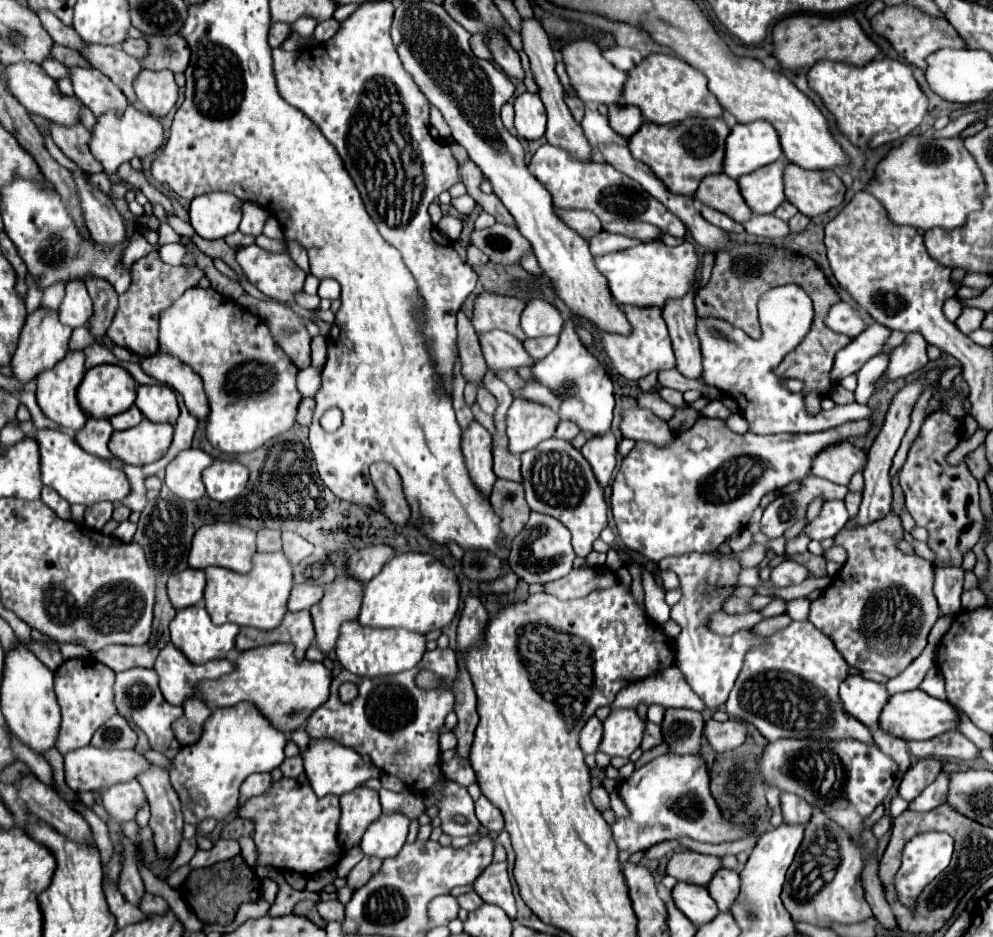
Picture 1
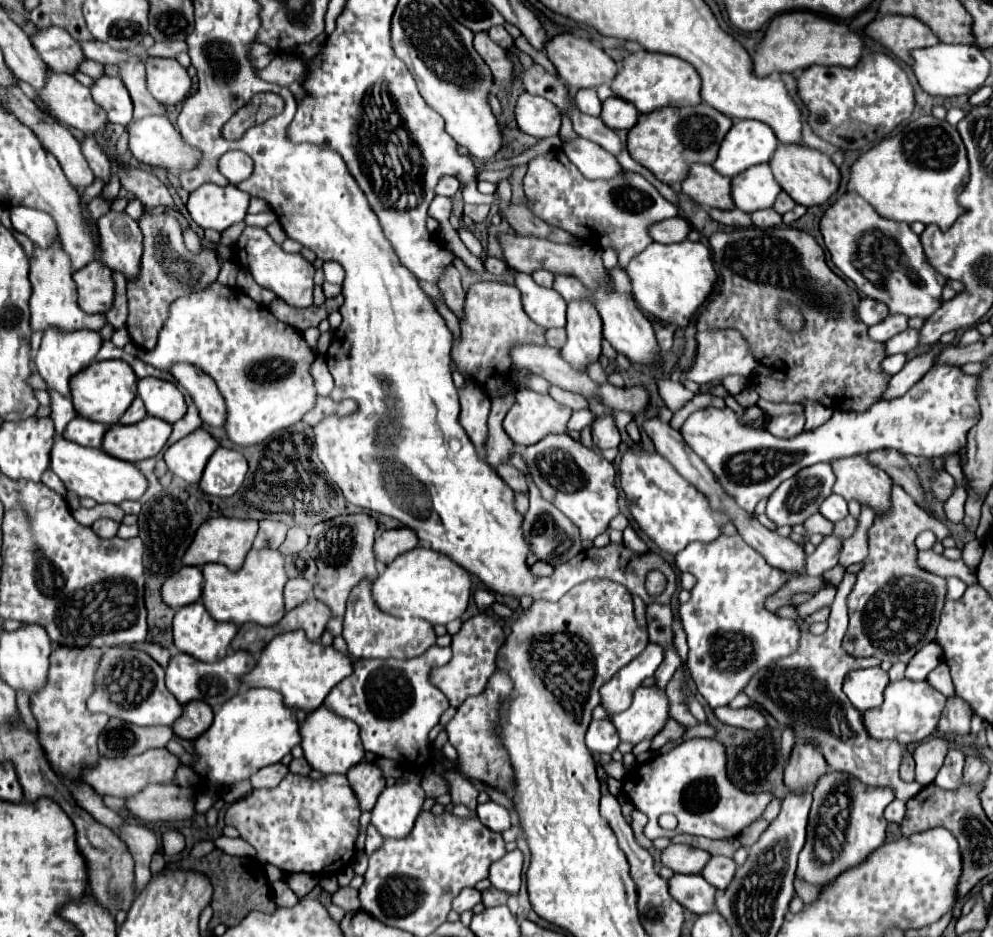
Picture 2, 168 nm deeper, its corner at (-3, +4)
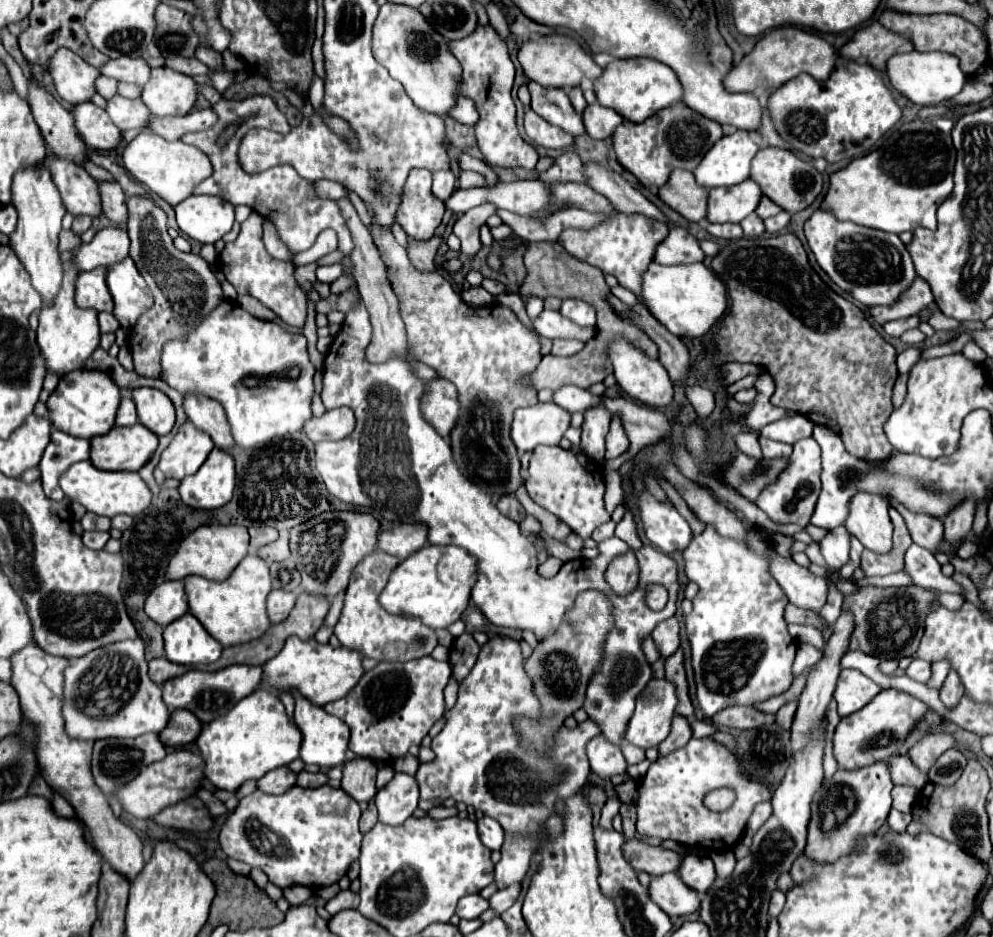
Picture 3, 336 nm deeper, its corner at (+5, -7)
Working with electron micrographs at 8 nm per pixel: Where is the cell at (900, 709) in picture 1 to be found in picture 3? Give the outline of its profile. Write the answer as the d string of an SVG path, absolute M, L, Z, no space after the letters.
M895 688L881 690L867 708L861 708L859 712L841 718L841 722L835 728L833 736L833 752L839 762L839 766L853 770L863 768L869 764L875 764L879 760L887 760L889 756L897 754L911 730L919 720L925 718L929 712L929 706L925 702L919 702L907 692L899 692Z

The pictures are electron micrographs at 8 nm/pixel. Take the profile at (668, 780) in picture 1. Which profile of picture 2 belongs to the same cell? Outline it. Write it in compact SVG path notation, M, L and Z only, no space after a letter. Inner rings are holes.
M687 739L669 753L635 767L625 775L623 791L633 801L635 809L649 817L649 823L643 829L649 839L673 837L675 833L701 835L707 839L733 839L759 819L773 799L773 793L745 793L729 781L725 747L715 739ZM663 813L677 815L679 825L675 831L659 827L657 819Z

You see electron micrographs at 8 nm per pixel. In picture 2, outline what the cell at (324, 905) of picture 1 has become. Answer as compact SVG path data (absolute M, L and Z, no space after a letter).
M341 887L341 889L337 889L337 891L333 893L333 903L339 905L339 907L343 907L343 909L349 911L349 913L355 913L355 911L361 909L359 893L357 893L357 889L353 889L353 887Z

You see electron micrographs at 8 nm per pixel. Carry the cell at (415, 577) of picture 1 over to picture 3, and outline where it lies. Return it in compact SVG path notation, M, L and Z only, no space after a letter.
M425 546L397 564L379 594L379 604L395 616L415 616L435 630L447 628L467 608L475 584L475 568L475 558L457 546Z

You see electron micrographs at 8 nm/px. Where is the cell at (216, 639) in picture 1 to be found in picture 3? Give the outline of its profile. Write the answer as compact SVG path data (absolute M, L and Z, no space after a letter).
M187 612L171 622L165 632L165 656L175 664L197 666L219 660L223 646L199 624L199 620Z

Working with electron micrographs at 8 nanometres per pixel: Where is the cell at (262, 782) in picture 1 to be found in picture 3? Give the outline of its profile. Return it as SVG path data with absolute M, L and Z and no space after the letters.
M287 766L283 768L275 768L271 772L267 772L267 776L257 780L257 788L263 790L265 794L283 794L287 788L291 788L295 784L295 772L291 772Z

